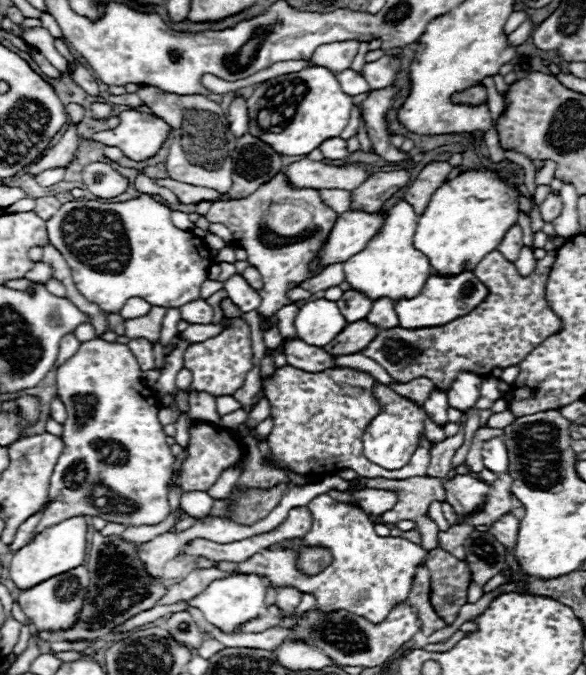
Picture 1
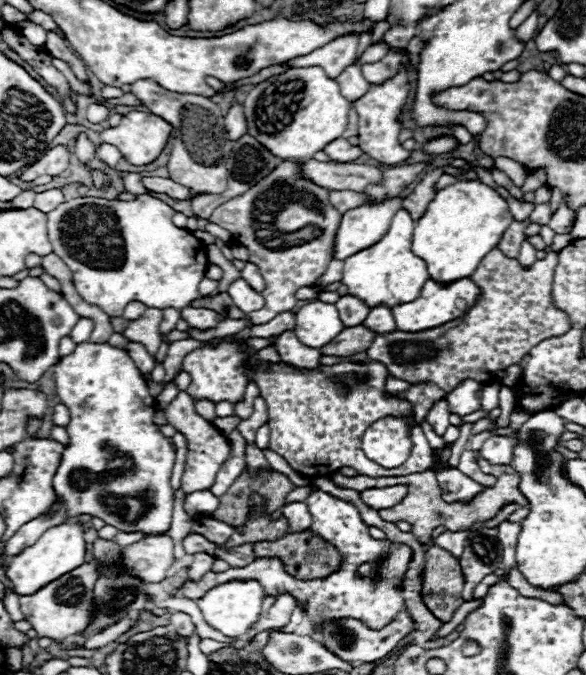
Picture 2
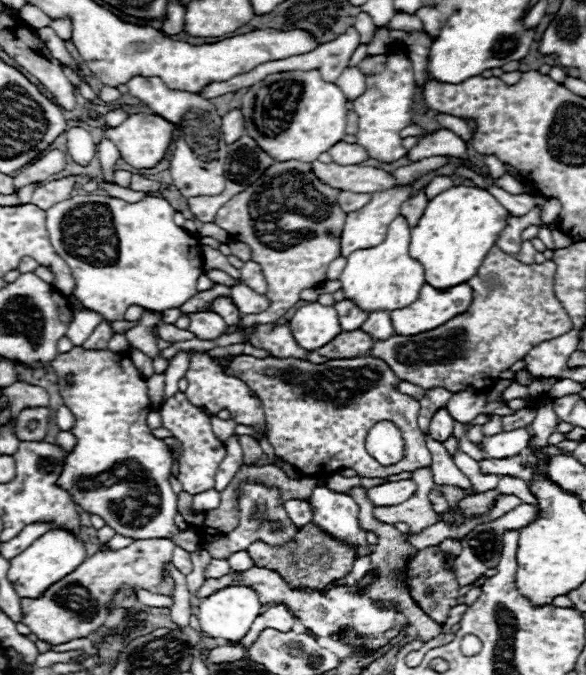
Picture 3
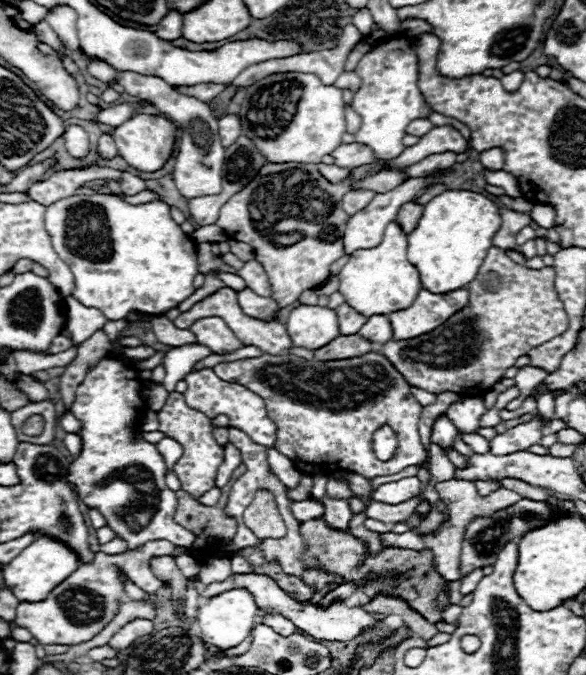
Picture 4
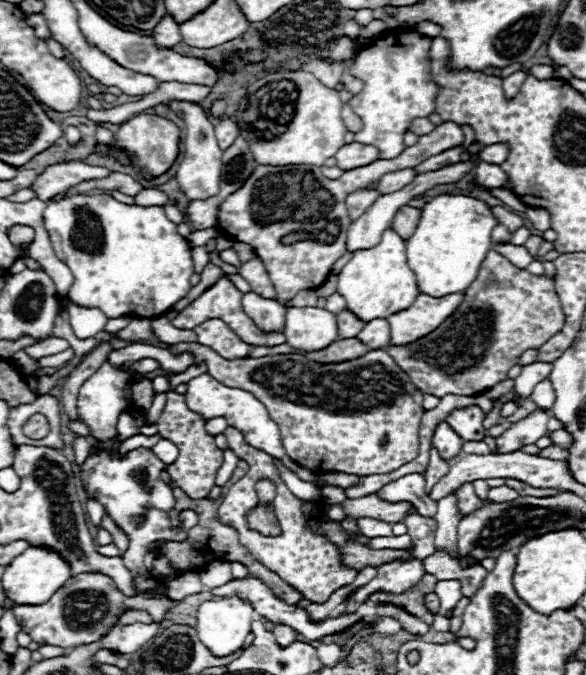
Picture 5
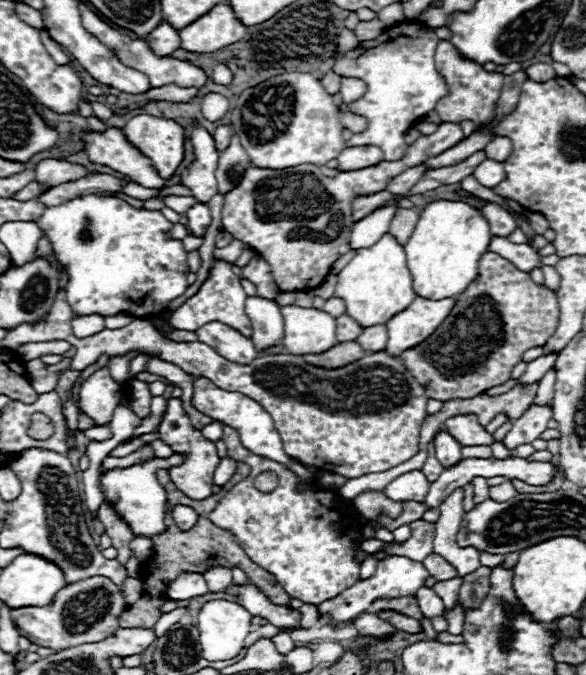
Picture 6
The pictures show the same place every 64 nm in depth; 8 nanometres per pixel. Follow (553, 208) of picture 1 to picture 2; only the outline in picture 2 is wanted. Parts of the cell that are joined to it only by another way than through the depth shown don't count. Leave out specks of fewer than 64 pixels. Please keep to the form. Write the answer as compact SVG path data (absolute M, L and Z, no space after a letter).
M536 204L534 206L534 212L530 214L530 222L540 222L540 224L548 224L550 218L552 218L552 210L550 210L550 204Z

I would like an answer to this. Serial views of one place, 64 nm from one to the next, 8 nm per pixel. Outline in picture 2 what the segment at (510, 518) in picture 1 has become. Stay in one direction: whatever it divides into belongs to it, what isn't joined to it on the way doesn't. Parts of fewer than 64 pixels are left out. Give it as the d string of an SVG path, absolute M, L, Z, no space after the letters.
M504 520L504 522L498 526L498 538L500 538L502 546L504 546L504 564L506 564L506 570L512 568L512 566L516 566L514 552L516 552L518 534L520 534L520 524L516 524L516 522Z

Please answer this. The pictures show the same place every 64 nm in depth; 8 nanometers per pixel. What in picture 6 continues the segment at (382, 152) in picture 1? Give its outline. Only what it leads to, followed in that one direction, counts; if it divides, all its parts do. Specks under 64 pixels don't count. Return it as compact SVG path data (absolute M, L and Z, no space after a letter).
M402 22L398 26L386 28L378 38L360 42L346 58L340 58L334 64L334 70L342 76L360 78L366 82L366 94L350 102L348 108L368 120L368 128L362 133L353 134L348 146L378 146L384 154L384 160L400 160L408 150L404 142L406 130L412 122L430 110L436 102L448 94L448 88L434 66L434 50L438 36L426 32L416 24Z

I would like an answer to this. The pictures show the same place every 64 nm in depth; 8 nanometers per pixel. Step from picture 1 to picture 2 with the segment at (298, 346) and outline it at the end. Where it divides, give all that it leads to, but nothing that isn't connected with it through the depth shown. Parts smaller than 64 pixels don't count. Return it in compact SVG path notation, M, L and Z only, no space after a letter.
M284 332L280 336L276 336L276 344L274 348L278 350L278 354L282 356L284 362L292 364L292 366L300 366L300 368L316 368L322 366L320 364L320 350L312 350L310 346L304 346L294 332Z

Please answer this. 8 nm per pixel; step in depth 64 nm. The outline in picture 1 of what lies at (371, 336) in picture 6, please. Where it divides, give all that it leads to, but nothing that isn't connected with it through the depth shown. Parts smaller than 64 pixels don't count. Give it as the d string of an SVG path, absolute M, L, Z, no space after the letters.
M378 298L366 318L370 324L376 324L380 330L400 326L396 310L394 310L394 302L390 298Z

